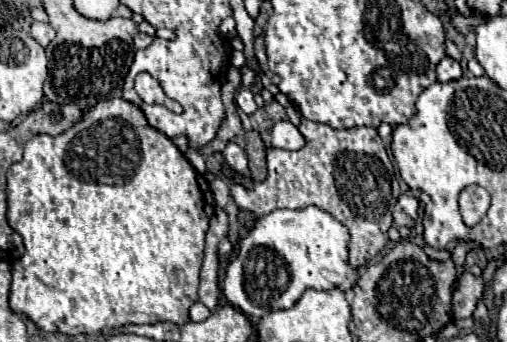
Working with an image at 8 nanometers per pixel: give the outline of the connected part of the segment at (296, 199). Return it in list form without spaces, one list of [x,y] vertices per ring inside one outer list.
[[[301,118],[299,132],[307,144],[297,152],[279,148],[267,150],[267,178],[251,190],[239,184],[231,186],[235,204],[251,210],[257,216],[269,214],[279,208],[305,208],[319,206],[337,220],[341,220],[351,234],[349,264],[353,268],[365,266],[389,242],[387,230],[393,224],[393,208],[399,198],[399,180],[387,156],[387,150],[375,128],[335,130],[321,122]]]

